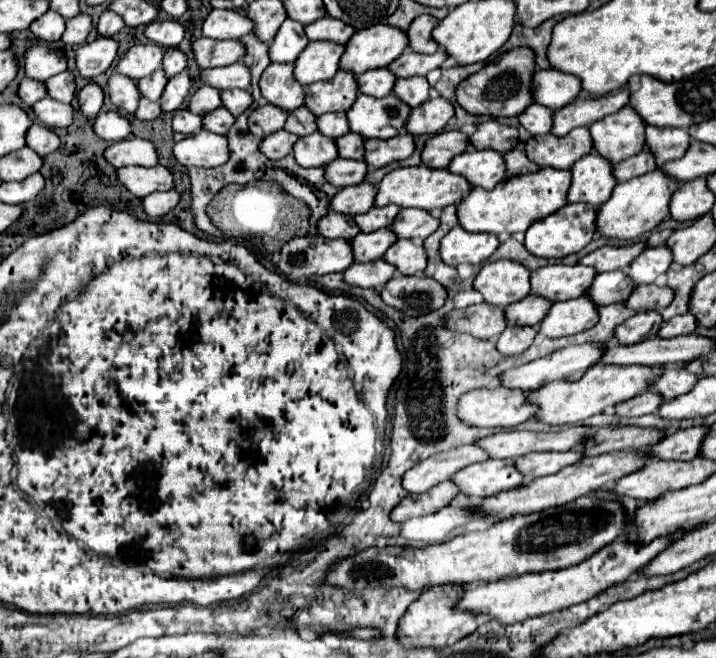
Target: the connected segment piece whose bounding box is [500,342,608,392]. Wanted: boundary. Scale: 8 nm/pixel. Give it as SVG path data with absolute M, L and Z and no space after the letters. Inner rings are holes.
M586 342L580 346L568 346L562 350L556 350L544 358L538 358L526 366L520 368L512 368L506 370L500 376L500 384L508 386L508 388L520 388L520 390L538 390L540 386L546 386L552 380L576 380L584 374L584 370L588 370L590 366L594 366L600 360L600 350L604 350L604 346L608 346L608 342Z

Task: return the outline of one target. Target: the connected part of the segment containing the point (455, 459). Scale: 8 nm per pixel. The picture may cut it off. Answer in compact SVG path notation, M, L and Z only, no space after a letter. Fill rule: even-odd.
M464 444L448 452L434 454L432 458L426 458L418 462L414 468L410 468L404 474L402 486L408 490L408 494L422 494L430 490L432 486L450 480L456 470L464 470L464 466L470 466L472 462L488 460L488 454L480 450L480 446Z

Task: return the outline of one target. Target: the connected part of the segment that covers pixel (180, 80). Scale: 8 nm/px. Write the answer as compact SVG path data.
M182 70L180 74L172 76L166 84L166 90L160 98L160 104L162 104L162 110L164 112L174 112L174 110L180 110L184 106L184 100L188 96L192 88L192 78L190 78L190 70Z

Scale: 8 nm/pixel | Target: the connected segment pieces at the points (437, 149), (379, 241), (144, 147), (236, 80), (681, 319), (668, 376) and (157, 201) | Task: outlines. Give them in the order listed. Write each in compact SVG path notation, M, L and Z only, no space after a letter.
M460 130L440 132L426 142L422 152L422 164L428 168L448 168L452 158L456 154L466 152L468 146L470 146L470 140Z
M382 228L370 234L360 232L354 240L350 240L352 244L352 252L354 252L354 260L356 262L374 262L380 260L382 254L386 254L386 250L396 242L396 234L392 234L390 228Z
M130 138L130 140L114 142L106 150L106 158L116 168L122 168L122 166L156 166L158 164L158 154L156 154L154 144L150 140L142 140L142 138Z
M234 62L230 66L222 68L210 68L202 72L202 82L210 84L218 90L230 90L230 88L250 88L250 72L248 66L242 66L242 62Z
M686 312L686 314L680 314L680 316L674 316L670 322L664 322L658 336L662 338L674 338L674 336L682 336L682 334L690 334L698 328L698 322L696 322L696 316L692 312Z
M668 366L664 374L652 384L652 390L656 388L664 400L672 400L672 398L678 398L680 394L688 394L688 390L696 386L696 382L698 382L698 376L690 374L684 366Z
M168 190L168 192L156 192L150 194L142 200L144 210L148 216L164 216L168 214L172 208L176 208L180 202L180 192L178 190Z

